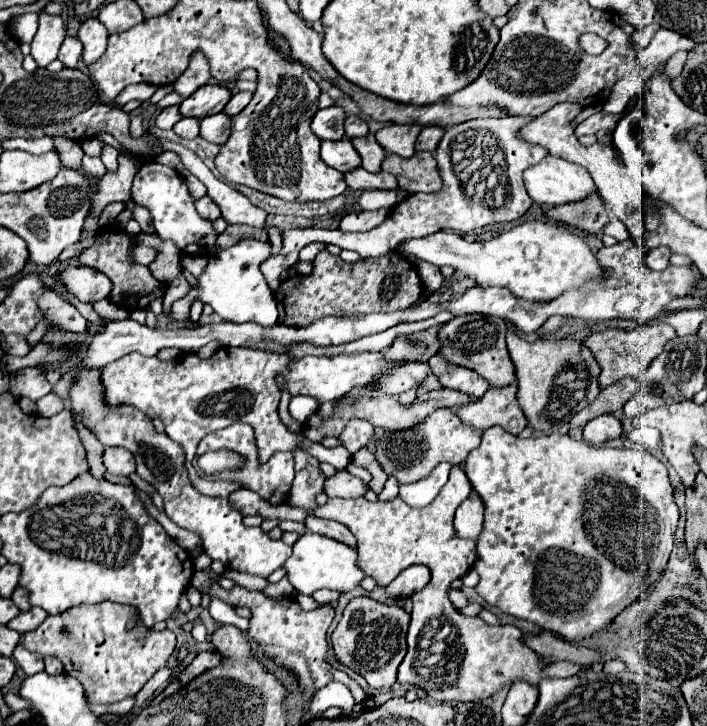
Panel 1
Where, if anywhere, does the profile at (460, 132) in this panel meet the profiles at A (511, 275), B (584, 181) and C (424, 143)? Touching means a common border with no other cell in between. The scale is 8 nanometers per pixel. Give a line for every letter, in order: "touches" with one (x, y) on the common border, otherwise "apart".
A: touches (428, 235)
B: touches (523, 178)
C: touches (439, 141)

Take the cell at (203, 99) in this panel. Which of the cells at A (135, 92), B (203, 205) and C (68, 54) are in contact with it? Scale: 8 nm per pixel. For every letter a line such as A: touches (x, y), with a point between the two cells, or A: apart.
A: apart
B: apart
C: apart

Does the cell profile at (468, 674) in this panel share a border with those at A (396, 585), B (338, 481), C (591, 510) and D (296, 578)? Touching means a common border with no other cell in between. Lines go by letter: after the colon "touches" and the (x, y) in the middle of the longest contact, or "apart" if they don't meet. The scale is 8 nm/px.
A: touches (407, 567)
B: touches (345, 498)
C: touches (476, 553)
D: touches (357, 564)

